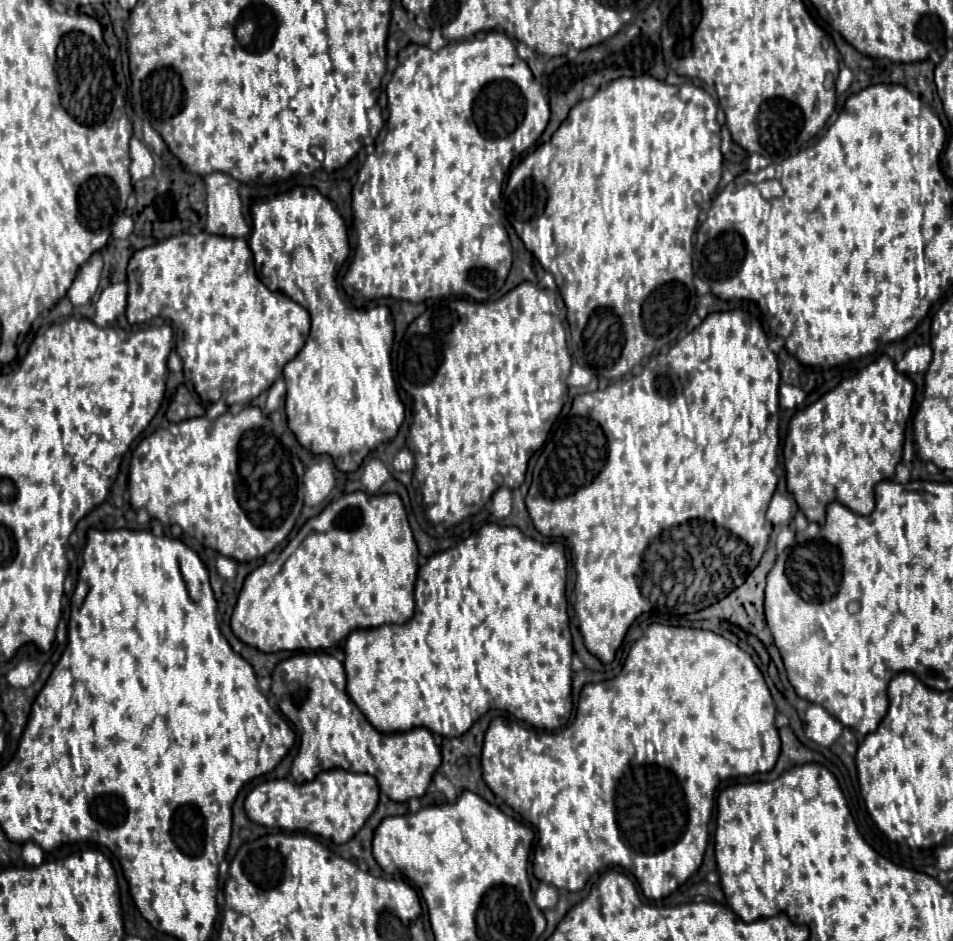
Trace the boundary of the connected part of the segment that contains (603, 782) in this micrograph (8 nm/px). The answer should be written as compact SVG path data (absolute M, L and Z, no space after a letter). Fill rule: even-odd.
M653 623L645 629L643 637L635 641L635 645L631 647L621 675L617 675L613 681L589 683L583 687L581 699L577 705L577 717L571 727L559 733L541 733L541 731L535 731L533 727L525 729L525 725L519 725L519 723L491 723L485 733L485 745L483 745L483 757L481 757L483 779L497 797L501 797L513 811L517 809L517 813L529 823L533 823L533 827L539 831L539 845L535 849L535 859L533 859L533 873L539 881L555 885L557 889L581 891L593 873L605 871L611 865L617 865L635 875L647 899L659 901L671 895L675 889L679 889L701 867L707 839L709 839L709 821L713 813L715 791L719 783L735 777L767 773L775 767L781 753L781 739L775 727L775 715L777 715L777 709L767 689L767 683L759 667L743 649L739 649L737 645L733 645L731 641L727 641L725 637L713 631L667 627L667 625Z

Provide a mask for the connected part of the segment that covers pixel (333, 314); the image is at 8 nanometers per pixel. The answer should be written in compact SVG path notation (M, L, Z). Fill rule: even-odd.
M295 187L289 193L271 201L257 201L253 205L253 235L249 247L255 255L255 271L259 279L271 289L281 291L303 305L311 315L311 333L299 355L283 369L286 383L285 412L289 429L297 441L311 455L331 455L343 473L357 471L363 459L379 445L389 443L403 419L405 407L397 393L391 367L393 347L393 317L387 307L373 307L369 311L349 307L337 287L337 275L349 255L347 229L341 215L313 187Z

